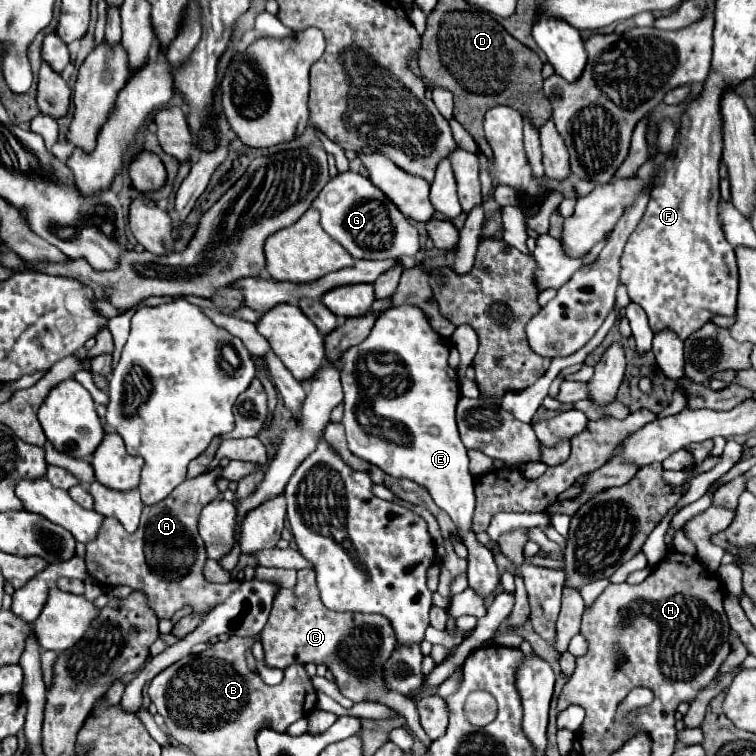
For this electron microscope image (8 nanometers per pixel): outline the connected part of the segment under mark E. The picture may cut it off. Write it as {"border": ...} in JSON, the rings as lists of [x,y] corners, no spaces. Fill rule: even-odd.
{"border":[[[417,305],[393,307],[379,313],[369,337],[347,349],[339,359],[341,385],[345,393],[345,415],[343,427],[347,433],[347,443],[353,455],[377,465],[391,477],[405,477],[429,491],[433,501],[449,513],[453,519],[457,533],[467,547],[467,579],[469,587],[481,597],[487,599],[499,587],[499,569],[495,565],[495,557],[491,549],[477,541],[473,527],[473,511],[475,511],[475,477],[469,471],[467,449],[459,437],[455,423],[455,405],[459,401],[459,377],[457,371],[449,367],[449,345],[445,339],[431,327],[425,311]]]}

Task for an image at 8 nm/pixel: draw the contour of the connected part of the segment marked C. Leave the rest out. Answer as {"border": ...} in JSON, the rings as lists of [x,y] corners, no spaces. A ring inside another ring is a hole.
{"border":[[[311,569],[297,571],[295,589],[281,587],[273,599],[271,615],[267,625],[261,631],[261,645],[265,651],[265,663],[269,667],[285,669],[291,663],[325,663],[327,669],[335,675],[335,681],[345,697],[355,703],[377,701],[387,707],[393,707],[407,719],[409,729],[429,745],[429,737],[419,725],[419,715],[415,703],[401,693],[387,691],[383,685],[383,663],[389,659],[389,653],[397,647],[397,637],[387,617],[363,615],[363,613],[333,613],[321,603],[315,577]],[[347,651],[347,653],[343,653]]]}

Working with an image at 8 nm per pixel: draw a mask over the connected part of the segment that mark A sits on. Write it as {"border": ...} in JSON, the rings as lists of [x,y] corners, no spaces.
{"border":[[[221,467],[205,471],[195,479],[185,479],[167,499],[143,509],[141,525],[135,533],[125,533],[117,519],[107,517],[101,533],[97,535],[97,541],[87,547],[85,563],[89,575],[99,585],[129,585],[131,589],[145,591],[149,605],[155,609],[159,619],[171,619],[187,605],[193,609],[193,613],[207,615],[244,581],[255,577],[254,567],[244,569],[242,581],[235,579],[225,585],[209,583],[203,575],[207,551],[197,531],[197,521],[201,509],[219,495],[217,479],[221,479]]]}

